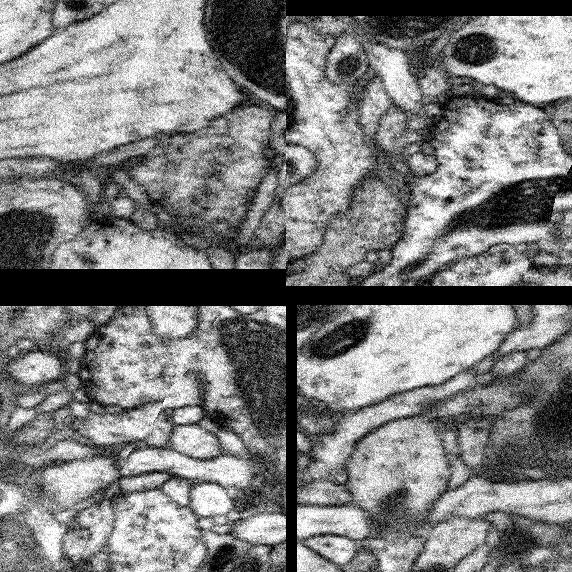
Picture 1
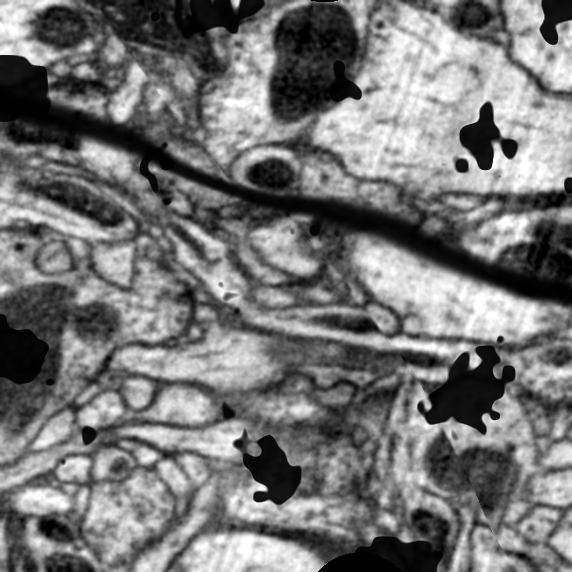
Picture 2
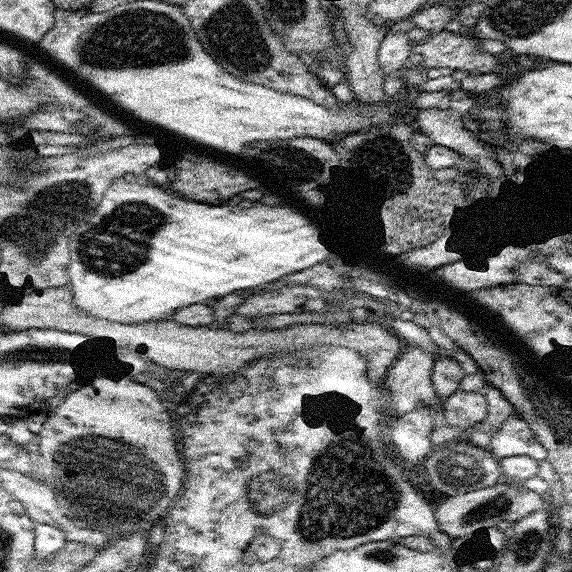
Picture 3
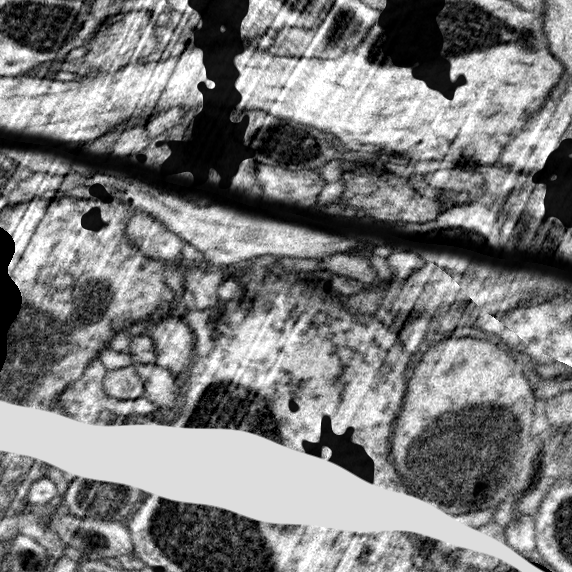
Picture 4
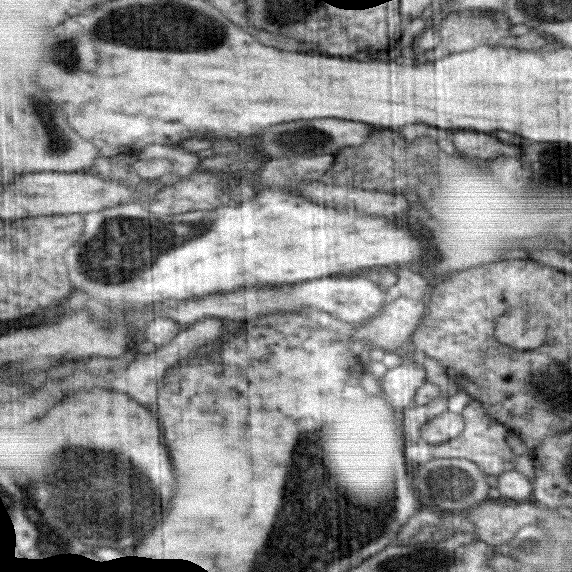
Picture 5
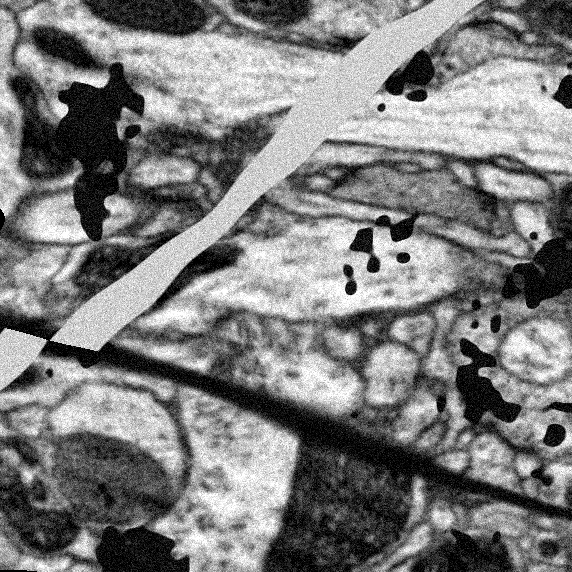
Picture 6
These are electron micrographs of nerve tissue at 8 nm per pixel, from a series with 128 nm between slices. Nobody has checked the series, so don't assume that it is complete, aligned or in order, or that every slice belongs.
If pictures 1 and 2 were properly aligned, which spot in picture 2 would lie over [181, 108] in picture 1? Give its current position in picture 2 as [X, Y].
[380, 149]

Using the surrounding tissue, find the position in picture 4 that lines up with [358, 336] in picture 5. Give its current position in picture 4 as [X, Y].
[214, 274]

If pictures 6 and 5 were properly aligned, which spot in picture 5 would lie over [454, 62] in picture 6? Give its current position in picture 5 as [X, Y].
[448, 40]

